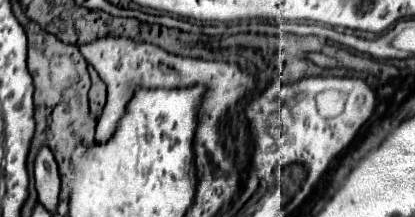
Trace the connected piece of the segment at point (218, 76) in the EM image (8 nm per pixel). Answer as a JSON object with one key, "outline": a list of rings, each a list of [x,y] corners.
{"outline":[[[104,37],[100,41],[92,41],[90,45],[80,45],[82,55],[98,75],[108,85],[108,101],[104,107],[102,117],[96,125],[96,137],[98,143],[108,143],[114,135],[114,129],[118,127],[118,119],[122,119],[122,113],[126,111],[126,103],[132,99],[132,93],[136,87],[142,89],[186,89],[202,85],[206,93],[202,99],[214,99],[214,113],[206,113],[198,117],[198,129],[194,133],[194,153],[196,149],[206,151],[206,159],[214,155],[214,149],[220,149],[224,137],[220,137],[220,125],[222,115],[228,107],[232,107],[240,97],[248,95],[254,85],[254,77],[244,73],[238,65],[232,63],[216,63],[216,61],[202,61],[202,59],[188,59],[188,57],[176,57],[172,53],[166,53],[164,49],[148,43],[136,43],[128,39],[112,39]]]}

